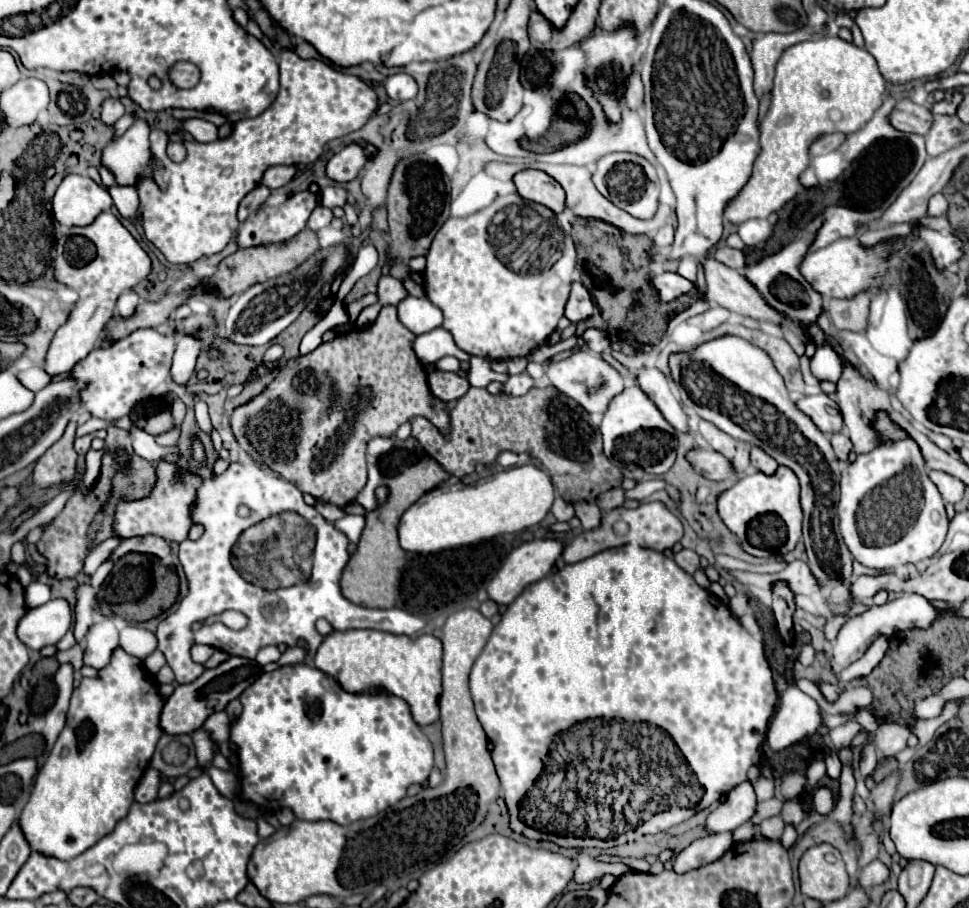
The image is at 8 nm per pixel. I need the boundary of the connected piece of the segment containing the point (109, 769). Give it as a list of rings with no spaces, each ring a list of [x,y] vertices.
[[[116,647],[112,661],[98,671],[96,677],[84,677],[74,689],[66,727],[58,735],[44,767],[32,787],[30,799],[20,813],[20,827],[34,851],[58,859],[72,859],[108,835],[114,825],[128,813],[134,801],[134,787],[148,769],[154,747],[164,733],[160,729],[160,709],[164,697],[158,691],[158,681],[146,671],[144,663]]]

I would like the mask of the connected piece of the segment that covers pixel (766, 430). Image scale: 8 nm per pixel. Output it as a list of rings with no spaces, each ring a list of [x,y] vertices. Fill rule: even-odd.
[[[728,335],[718,337],[712,341],[706,341],[698,345],[696,349],[688,353],[672,353],[670,355],[670,385],[678,397],[678,401],[684,407],[694,407],[696,413],[716,425],[720,431],[728,433],[730,437],[738,441],[748,441],[752,447],[764,449],[770,457],[774,457],[780,465],[792,469],[796,477],[800,479],[800,505],[804,511],[804,527],[802,527],[802,539],[808,555],[808,565],[812,569],[812,575],[816,581],[820,581],[820,589],[824,589],[826,603],[834,609],[834,613],[844,615],[846,609],[852,605],[848,601],[848,585],[852,585],[852,555],[848,553],[848,547],[844,545],[838,529],[838,497],[840,497],[840,461],[834,455],[834,449],[830,445],[830,439],[816,429],[814,421],[800,409],[796,409],[796,403],[790,399],[788,389],[784,385],[784,379],[780,373],[776,373],[776,367],[772,365],[772,359],[768,353],[764,353],[760,347],[744,341],[742,337]]]

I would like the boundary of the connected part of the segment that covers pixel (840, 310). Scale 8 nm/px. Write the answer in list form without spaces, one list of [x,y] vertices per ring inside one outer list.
[[[864,291],[852,299],[830,299],[826,309],[834,327],[864,333],[868,327],[868,303],[872,295],[872,291]]]

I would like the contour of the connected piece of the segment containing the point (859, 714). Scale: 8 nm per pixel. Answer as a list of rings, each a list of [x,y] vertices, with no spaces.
[[[859,709],[859,711],[855,711],[854,720],[870,733],[876,731],[879,725],[874,715],[866,709]]]

